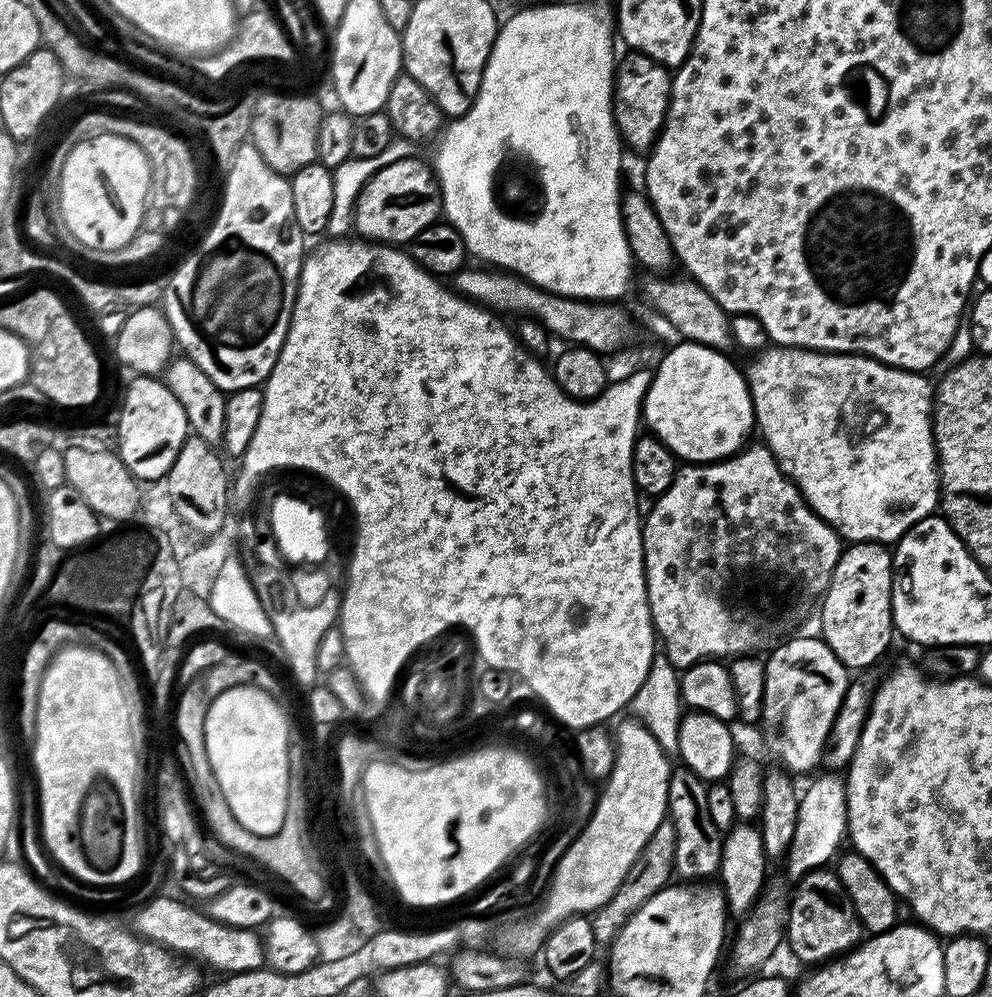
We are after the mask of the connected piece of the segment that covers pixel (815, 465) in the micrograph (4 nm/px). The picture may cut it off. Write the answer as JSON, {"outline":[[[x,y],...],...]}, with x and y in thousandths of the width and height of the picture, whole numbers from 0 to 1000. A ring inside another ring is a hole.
{"outline":[[[778,347],[767,352],[763,357],[766,358],[755,369],[752,369],[754,392],[758,394],[761,428],[770,432],[769,444],[773,445],[774,450],[780,454],[783,461],[787,463],[795,461],[798,464],[796,467],[793,466],[793,476],[800,483],[808,483],[807,489],[813,489],[811,497],[817,497],[817,504],[821,504],[821,508],[825,508],[825,512],[829,512],[829,516],[839,518],[841,512],[851,514],[851,530],[847,537],[852,543],[899,548],[907,539],[915,535],[917,528],[921,528],[929,520],[939,518],[945,513],[950,502],[950,490],[944,460],[944,441],[940,438],[942,385],[941,382],[934,381],[934,376],[915,373],[911,369],[900,369],[898,365],[891,365],[888,361],[881,361],[877,357],[850,353],[821,353],[818,349]]]}

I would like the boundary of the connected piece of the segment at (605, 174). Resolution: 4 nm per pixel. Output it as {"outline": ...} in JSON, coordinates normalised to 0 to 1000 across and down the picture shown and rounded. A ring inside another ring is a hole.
{"outline":[[[544,4],[541,8],[528,8],[520,12],[512,21],[503,25],[500,33],[500,44],[488,67],[488,81],[484,84],[484,92],[473,103],[472,111],[461,116],[456,124],[447,129],[443,137],[444,145],[440,148],[440,164],[438,176],[444,191],[444,203],[451,224],[462,231],[468,241],[468,248],[473,254],[481,257],[481,262],[491,263],[504,271],[511,271],[521,277],[547,289],[550,293],[558,293],[566,299],[574,301],[592,301],[594,303],[621,303],[624,297],[633,293],[633,284],[637,281],[639,262],[633,240],[629,234],[627,216],[627,192],[625,193],[625,144],[627,137],[621,127],[619,115],[619,60],[617,64],[617,36],[619,40],[619,24],[605,12],[597,8],[588,8],[585,4]],[[502,146],[512,158],[516,158],[530,173],[532,183],[536,183],[536,199],[526,205],[510,205],[510,207],[492,207],[492,173],[484,173],[484,148]]]}

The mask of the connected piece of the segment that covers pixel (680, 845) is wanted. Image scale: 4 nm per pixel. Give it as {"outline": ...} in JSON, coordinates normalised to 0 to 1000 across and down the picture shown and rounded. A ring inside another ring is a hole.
{"outline":[[[693,769],[676,775],[673,783],[673,800],[675,803],[675,822],[681,828],[681,864],[679,875],[690,885],[710,885],[713,879],[721,880],[726,873],[726,849],[728,835],[722,830],[713,812],[715,791],[711,783]]]}

